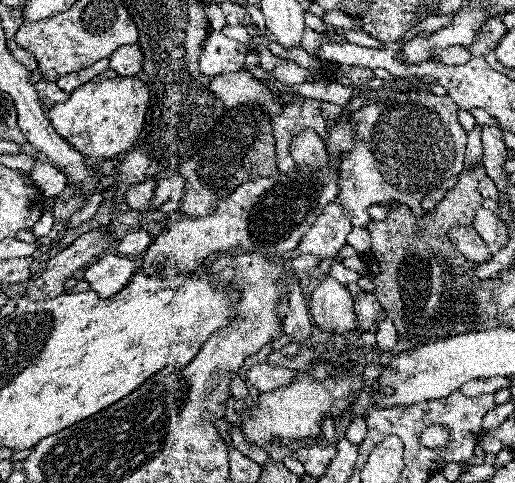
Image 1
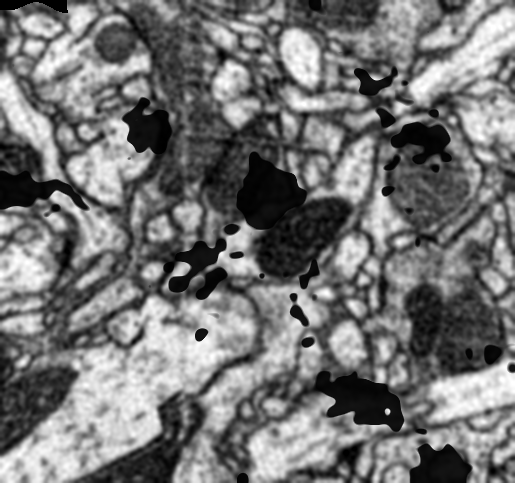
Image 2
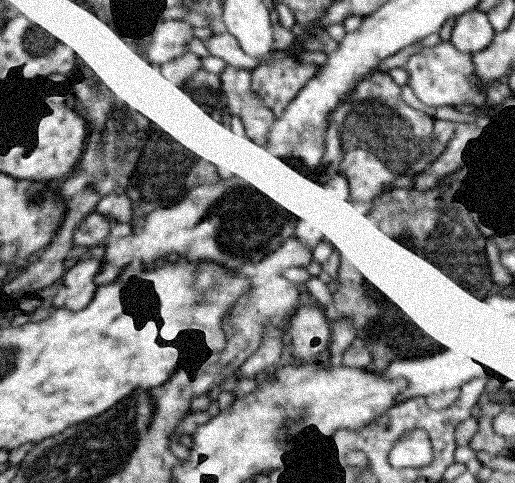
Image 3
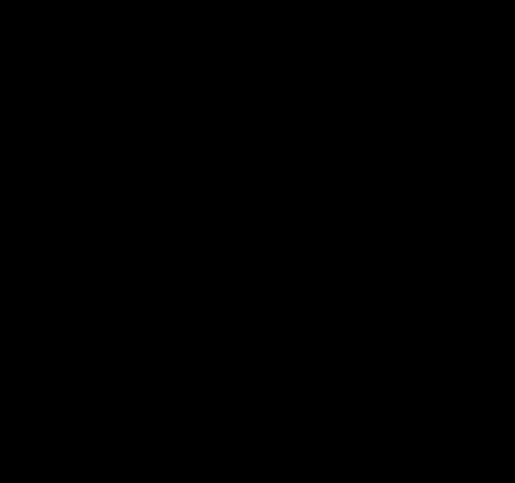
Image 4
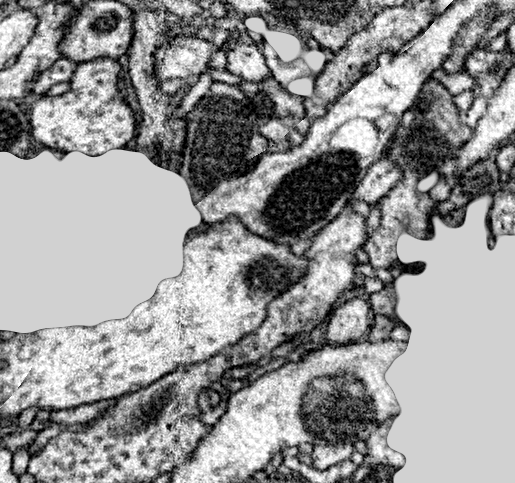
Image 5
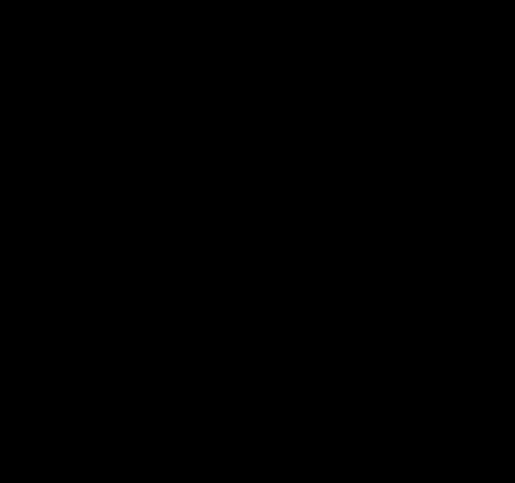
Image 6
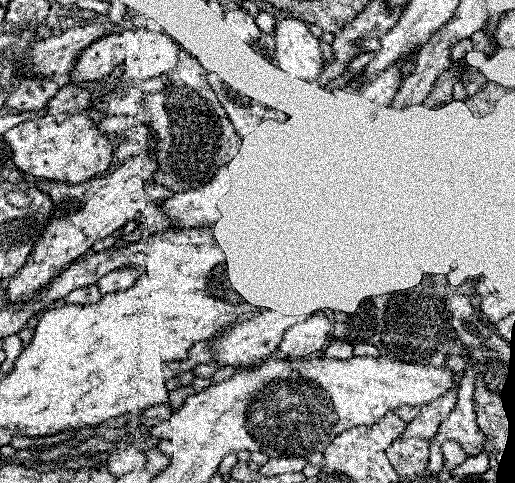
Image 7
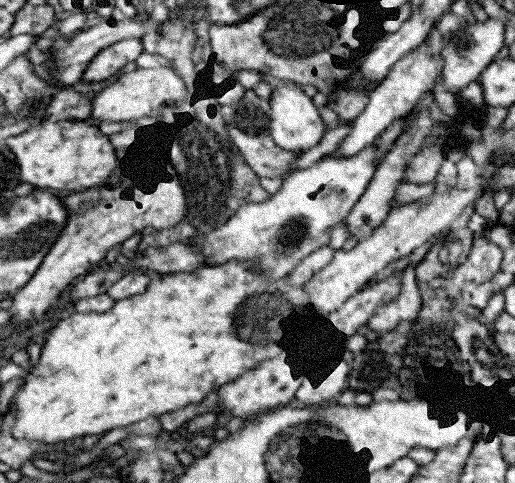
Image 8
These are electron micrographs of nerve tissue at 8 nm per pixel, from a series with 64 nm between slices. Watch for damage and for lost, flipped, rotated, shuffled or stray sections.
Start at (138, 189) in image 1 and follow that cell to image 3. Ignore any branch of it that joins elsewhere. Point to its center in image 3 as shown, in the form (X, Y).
(93, 232)

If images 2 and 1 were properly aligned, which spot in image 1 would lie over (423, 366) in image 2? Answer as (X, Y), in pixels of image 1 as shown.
(411, 336)

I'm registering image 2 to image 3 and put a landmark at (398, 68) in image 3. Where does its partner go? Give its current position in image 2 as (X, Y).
(454, 112)

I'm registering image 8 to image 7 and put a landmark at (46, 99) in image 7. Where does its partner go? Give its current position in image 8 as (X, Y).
(51, 107)

